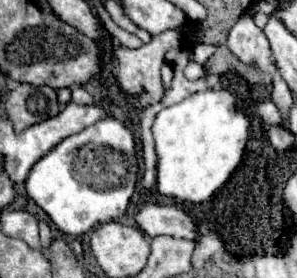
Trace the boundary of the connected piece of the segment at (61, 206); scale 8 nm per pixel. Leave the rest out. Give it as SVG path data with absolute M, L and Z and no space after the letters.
M104 118L80 134L64 138L42 156L26 178L28 196L70 236L92 230L98 222L120 220L130 204L138 180L134 132L118 118Z

